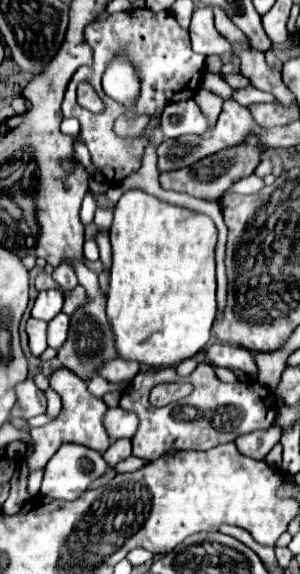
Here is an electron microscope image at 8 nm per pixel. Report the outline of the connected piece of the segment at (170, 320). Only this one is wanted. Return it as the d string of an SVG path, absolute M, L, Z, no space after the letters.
M139 189L121 195L111 227L113 267L107 291L107 317L123 359L133 359L147 367L173 367L205 347L217 313L215 245L217 227L211 217L163 203Z

